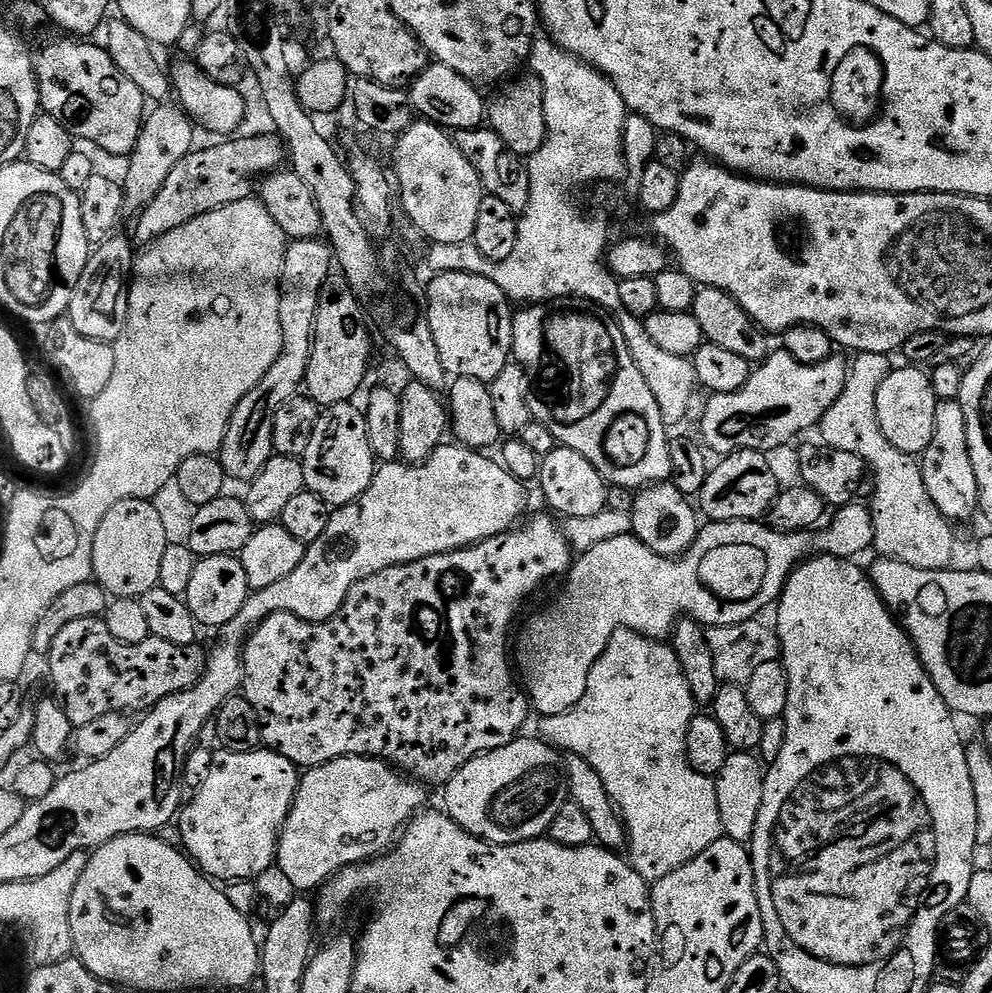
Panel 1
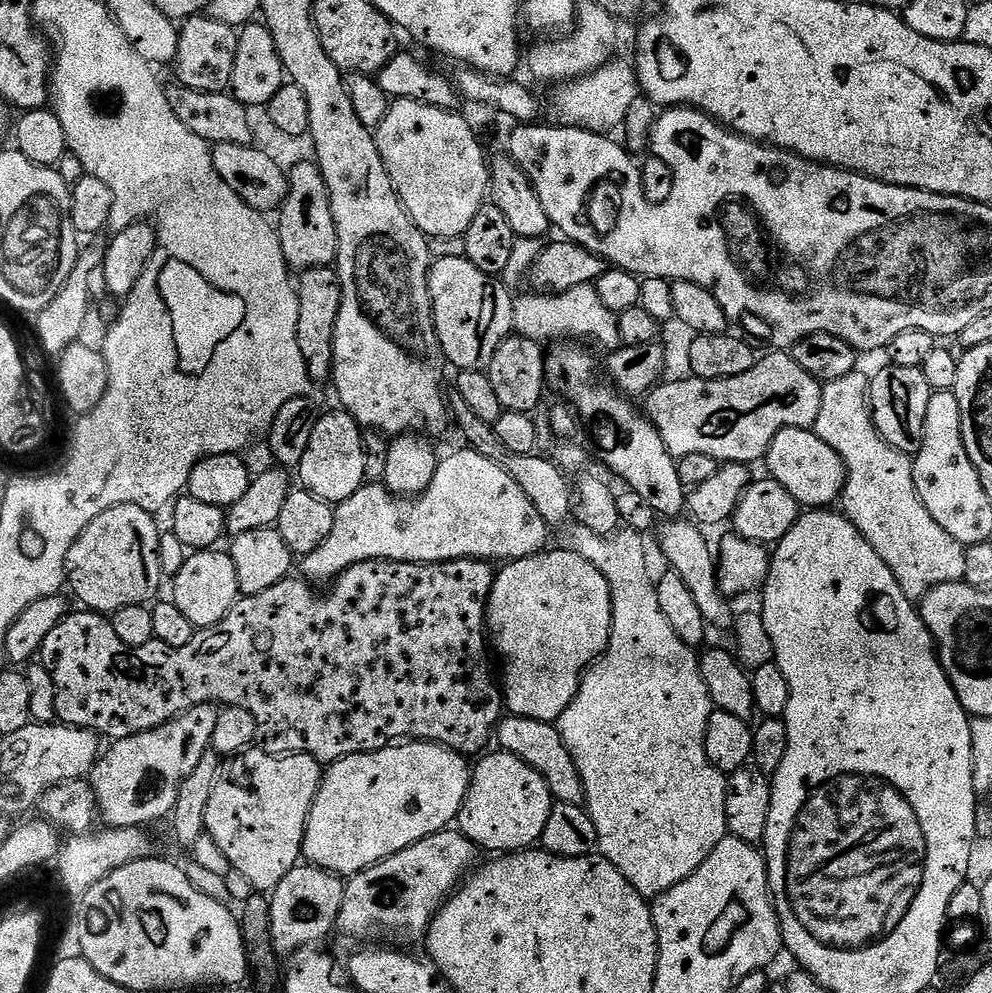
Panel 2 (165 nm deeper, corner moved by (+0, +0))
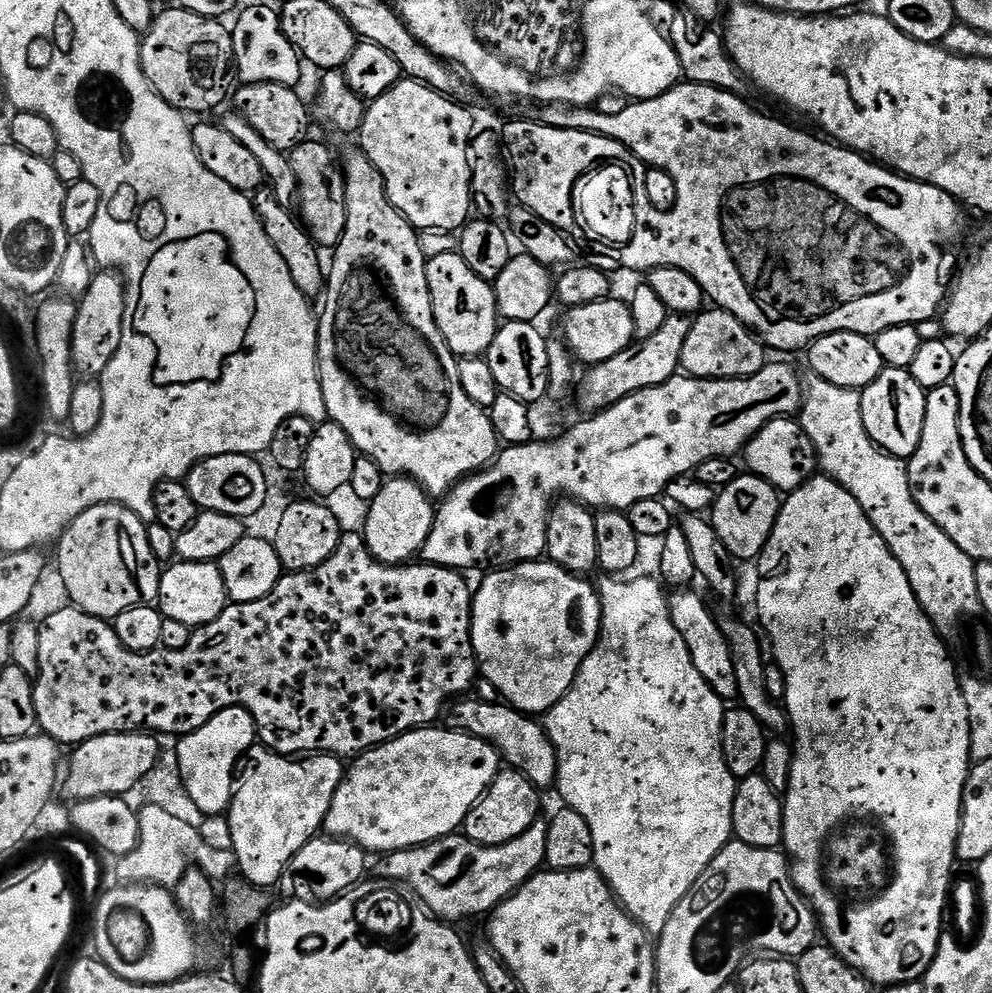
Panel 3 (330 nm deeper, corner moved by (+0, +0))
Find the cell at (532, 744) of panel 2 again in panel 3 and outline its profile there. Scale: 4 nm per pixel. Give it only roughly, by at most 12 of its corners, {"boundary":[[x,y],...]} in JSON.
{"boundary":[[460,698],[443,713],[454,732],[495,746],[538,790],[558,758],[543,723],[511,704]]}

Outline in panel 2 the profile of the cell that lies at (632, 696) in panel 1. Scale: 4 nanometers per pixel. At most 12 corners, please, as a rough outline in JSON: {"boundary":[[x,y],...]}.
{"boundary":[[569,523],[612,591],[559,718],[599,855],[655,898],[729,835],[697,653],[645,537]]}

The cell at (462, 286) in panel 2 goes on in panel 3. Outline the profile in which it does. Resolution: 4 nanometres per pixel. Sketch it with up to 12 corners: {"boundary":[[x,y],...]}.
{"boundary":[[459,251],[426,264],[438,330],[458,358],[483,357],[496,290]]}

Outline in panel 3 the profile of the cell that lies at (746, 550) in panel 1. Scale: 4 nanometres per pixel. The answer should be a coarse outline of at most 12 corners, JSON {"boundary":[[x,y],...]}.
{"boundary":[[547,558],[492,570],[472,653],[549,712],[600,639],[600,594]]}

